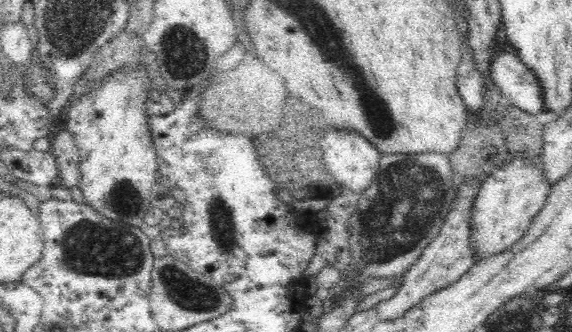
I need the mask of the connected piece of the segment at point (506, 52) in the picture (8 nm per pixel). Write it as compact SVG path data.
M506 46L493 55L490 77L507 104L532 115L545 112L539 79Z

